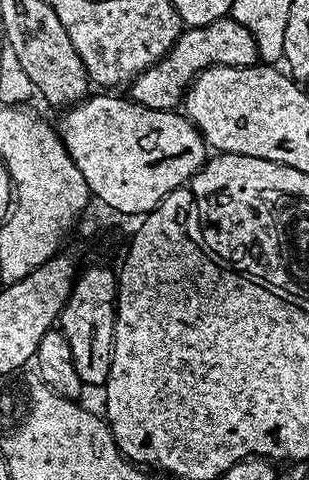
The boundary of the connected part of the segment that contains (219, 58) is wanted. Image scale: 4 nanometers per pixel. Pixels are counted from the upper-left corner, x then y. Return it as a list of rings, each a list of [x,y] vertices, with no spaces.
[[[232,17],[216,19],[206,27],[182,30],[175,46],[159,62],[152,63],[143,74],[132,80],[127,95],[134,103],[142,103],[145,107],[160,111],[171,111],[184,100],[190,83],[207,68],[251,67],[258,59],[257,42],[251,35],[251,29],[239,25],[239,21]]]

